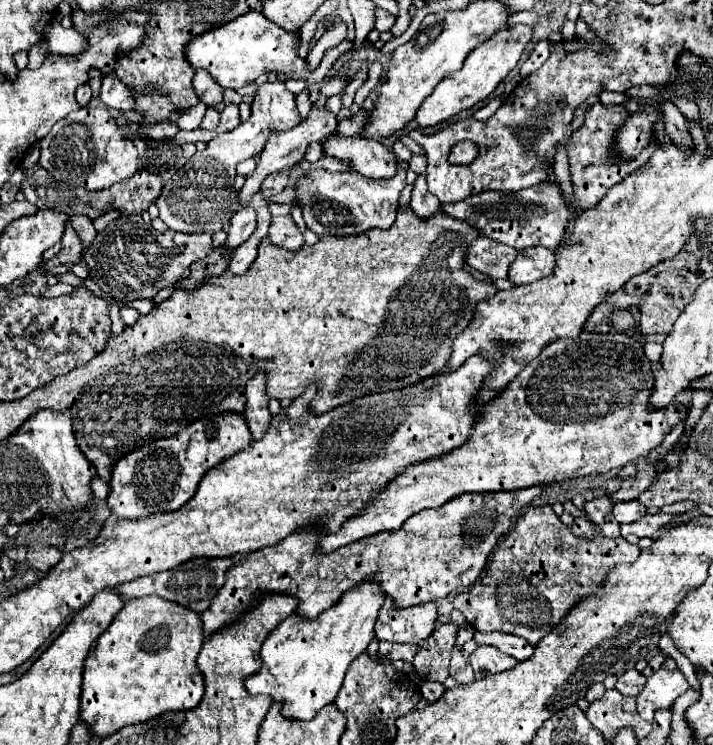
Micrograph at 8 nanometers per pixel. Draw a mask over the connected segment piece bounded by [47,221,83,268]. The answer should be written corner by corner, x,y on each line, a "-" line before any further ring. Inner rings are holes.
70,221
66,223
66,230
61,244
61,251
47,263
48,268
65,265
66,263
79,263
81,261
82,241
72,228

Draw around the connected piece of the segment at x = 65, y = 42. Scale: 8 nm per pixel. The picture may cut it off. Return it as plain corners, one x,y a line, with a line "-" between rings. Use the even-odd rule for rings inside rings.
56,18
46,27
44,35
50,46
50,52
56,52
56,54
76,54
86,48
84,36
80,32
76,32
74,28
70,28
70,30
62,28

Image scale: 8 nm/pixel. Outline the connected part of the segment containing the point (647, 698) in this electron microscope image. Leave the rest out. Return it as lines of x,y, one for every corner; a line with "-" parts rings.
660,666
644,684
642,692
636,698
638,714
652,722
654,712
660,708
670,708
674,700
688,690
688,682
684,674
676,670
668,670
666,666

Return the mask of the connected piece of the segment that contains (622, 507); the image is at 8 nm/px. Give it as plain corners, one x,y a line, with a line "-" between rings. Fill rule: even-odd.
632,500
628,504
616,504
612,512
620,524
626,524
626,522
636,522
640,516
644,516
646,508
638,500

